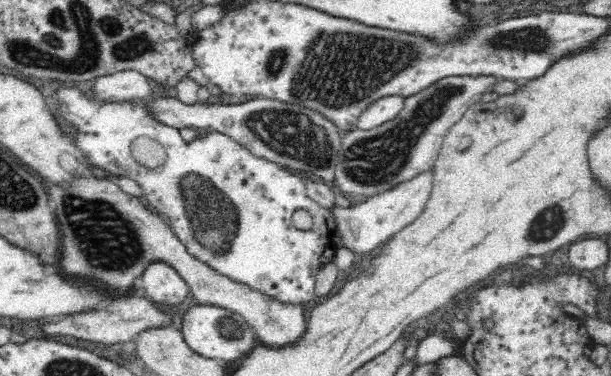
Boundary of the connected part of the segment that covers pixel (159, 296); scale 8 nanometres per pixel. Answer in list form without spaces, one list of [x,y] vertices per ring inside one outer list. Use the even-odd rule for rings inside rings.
[[[162,260],[151,261],[140,276],[146,297],[158,304],[180,305],[191,290],[178,270]]]

